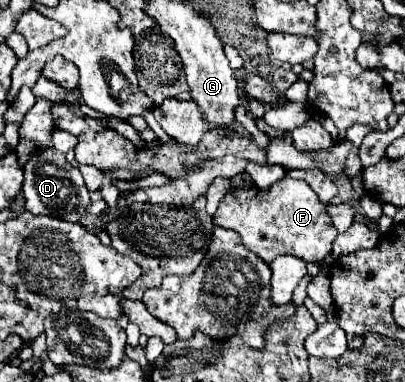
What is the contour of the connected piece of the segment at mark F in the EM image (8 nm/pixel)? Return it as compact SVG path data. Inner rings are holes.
M282 178L268 192L258 188L232 188L220 202L214 224L234 230L242 236L244 246L270 264L280 254L292 254L306 262L320 262L332 252L336 230L326 214L326 204L316 192L300 180Z

